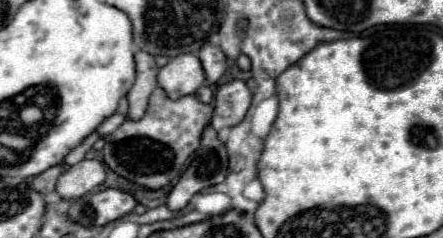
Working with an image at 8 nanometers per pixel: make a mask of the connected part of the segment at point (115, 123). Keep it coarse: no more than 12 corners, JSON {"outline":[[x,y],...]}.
{"outline":[[112,114],[96,130],[100,136],[112,134],[126,116]]}

